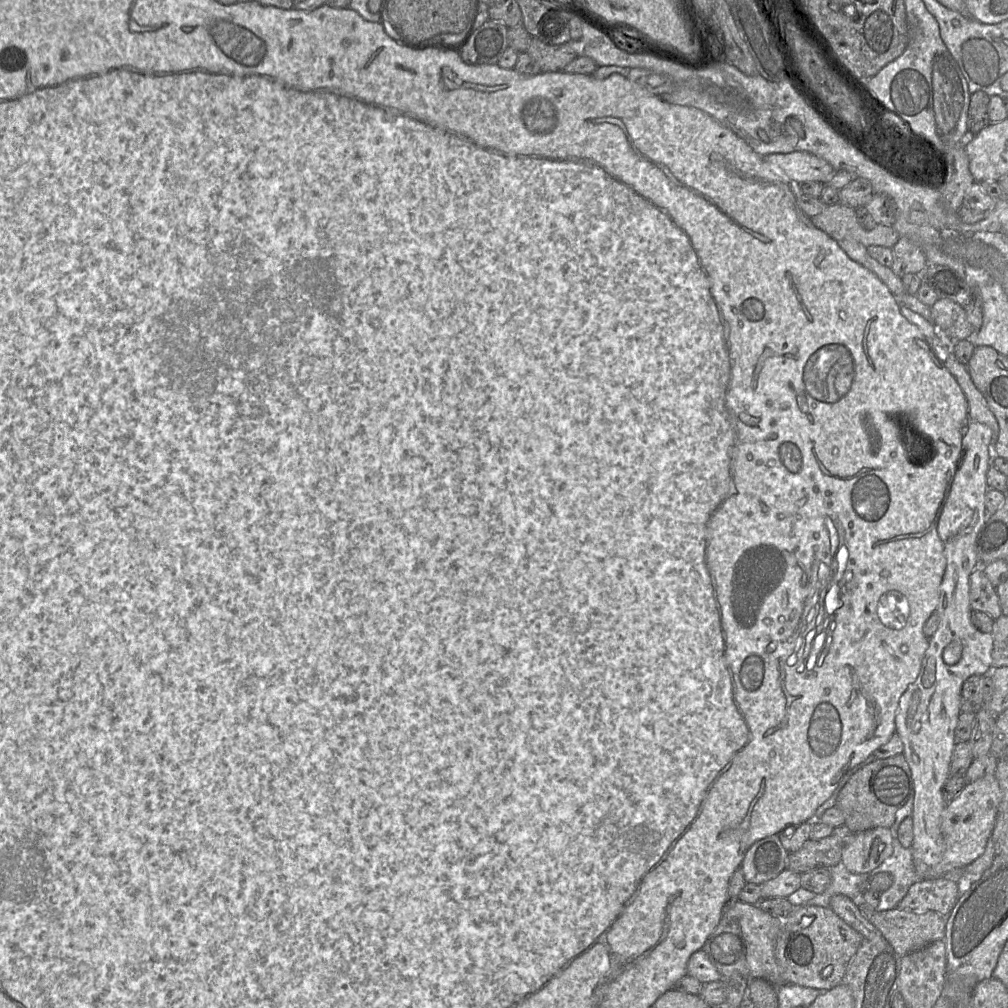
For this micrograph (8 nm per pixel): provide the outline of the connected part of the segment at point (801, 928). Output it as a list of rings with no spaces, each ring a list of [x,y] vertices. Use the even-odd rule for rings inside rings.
[[[803,905],[782,919],[776,945],[776,961],[783,980],[821,991],[842,983],[848,965],[863,942],[863,936],[830,907]]]

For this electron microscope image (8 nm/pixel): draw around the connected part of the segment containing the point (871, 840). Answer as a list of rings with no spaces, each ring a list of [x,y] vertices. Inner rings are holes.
[[[878,827],[871,830],[858,832],[854,839],[845,844],[842,852],[841,864],[851,873],[868,874],[880,866],[893,853],[892,828]]]

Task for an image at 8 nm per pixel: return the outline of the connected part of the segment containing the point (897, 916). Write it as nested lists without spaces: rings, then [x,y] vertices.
[[[874,910],[868,919],[900,956],[918,951],[946,935],[946,916],[936,911]]]

